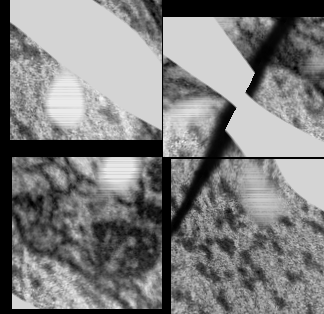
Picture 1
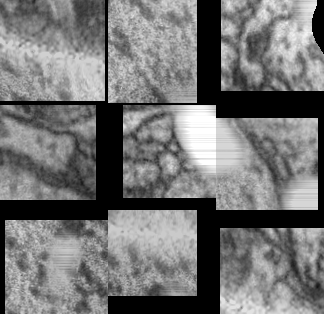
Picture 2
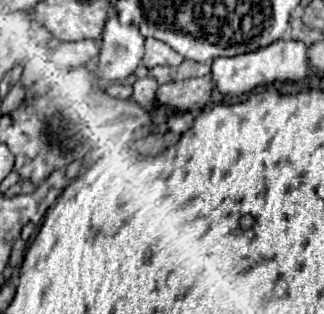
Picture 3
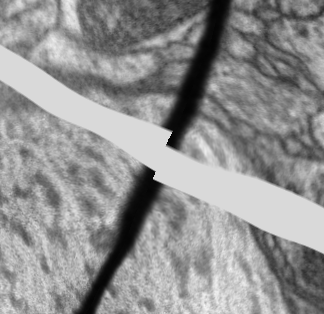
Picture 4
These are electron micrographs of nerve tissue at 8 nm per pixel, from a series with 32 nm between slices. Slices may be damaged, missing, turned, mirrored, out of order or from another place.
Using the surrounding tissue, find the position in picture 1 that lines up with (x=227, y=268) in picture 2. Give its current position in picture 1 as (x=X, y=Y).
(x=131, y=256)

